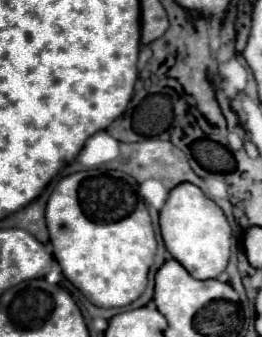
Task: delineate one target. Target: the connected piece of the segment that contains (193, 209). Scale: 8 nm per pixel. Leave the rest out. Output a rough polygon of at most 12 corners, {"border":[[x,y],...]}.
{"border":[[197,185],[159,211],[167,251],[191,277],[217,279],[231,227]]}

